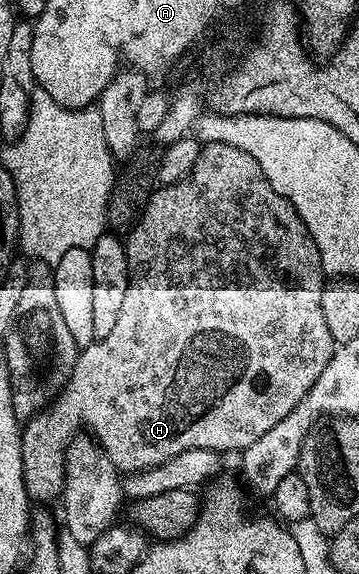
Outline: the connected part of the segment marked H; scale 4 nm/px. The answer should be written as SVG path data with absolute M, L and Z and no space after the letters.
M208 143L201 148L195 167L186 179L179 183L159 186L146 202L138 222L130 228L124 239L130 280L124 293L124 302L116 325L108 337L89 343L78 352L78 360L72 369L72 377L66 382L66 388L58 394L49 408L39 411L31 419L25 420L22 427L22 464L24 465L24 485L26 494L35 504L46 503L49 499L57 500L62 493L64 468L66 466L66 449L79 434L82 423L89 434L102 446L104 453L114 462L122 473L146 471L150 467L159 467L172 457L176 457L192 448L208 449L226 453L229 447L245 449L252 441L264 437L276 421L284 421L296 405L316 385L316 377L324 373L324 365L334 355L335 342L324 321L321 308L321 291L324 284L322 254L312 241L304 221L296 209L264 177L260 165L252 161L244 149L236 149L223 143Z

